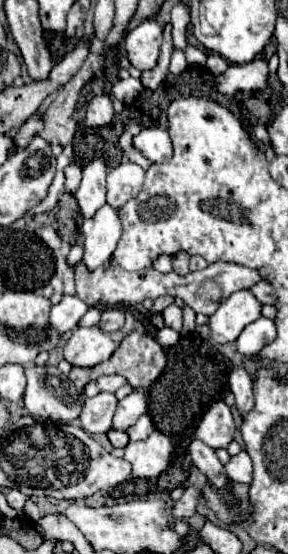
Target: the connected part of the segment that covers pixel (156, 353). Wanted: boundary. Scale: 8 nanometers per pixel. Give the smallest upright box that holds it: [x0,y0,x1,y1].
[69,332,167,396]

